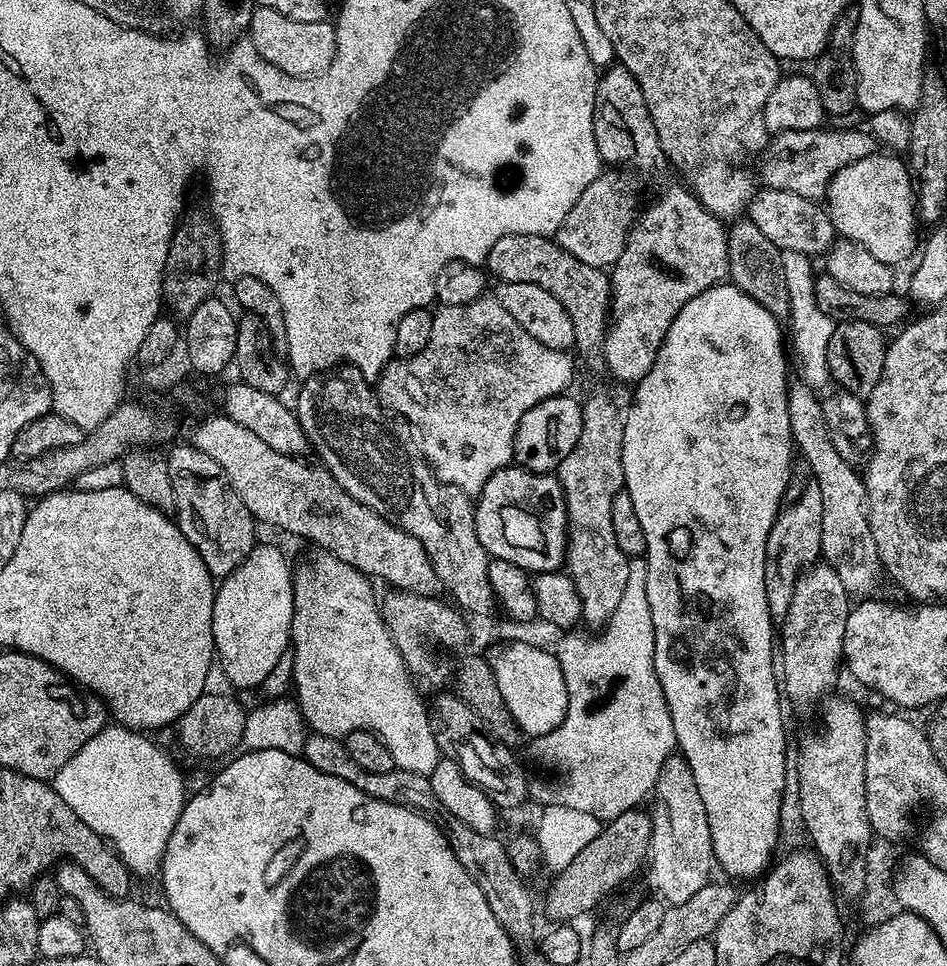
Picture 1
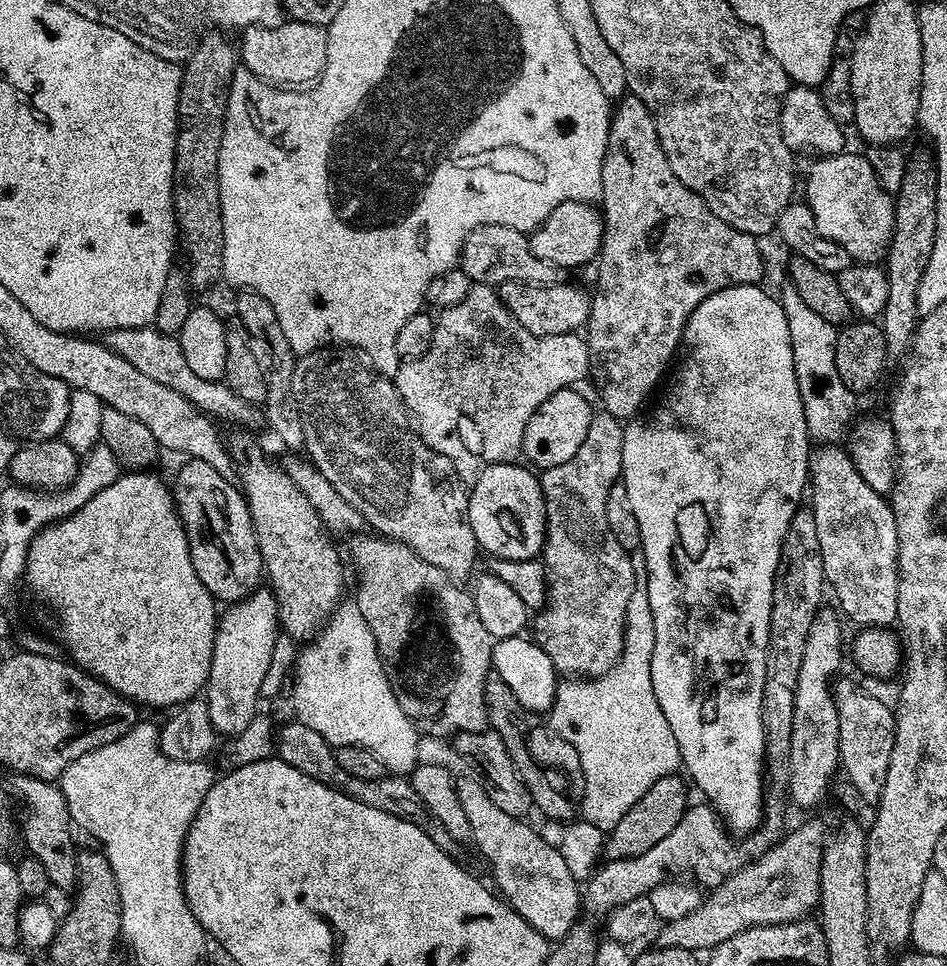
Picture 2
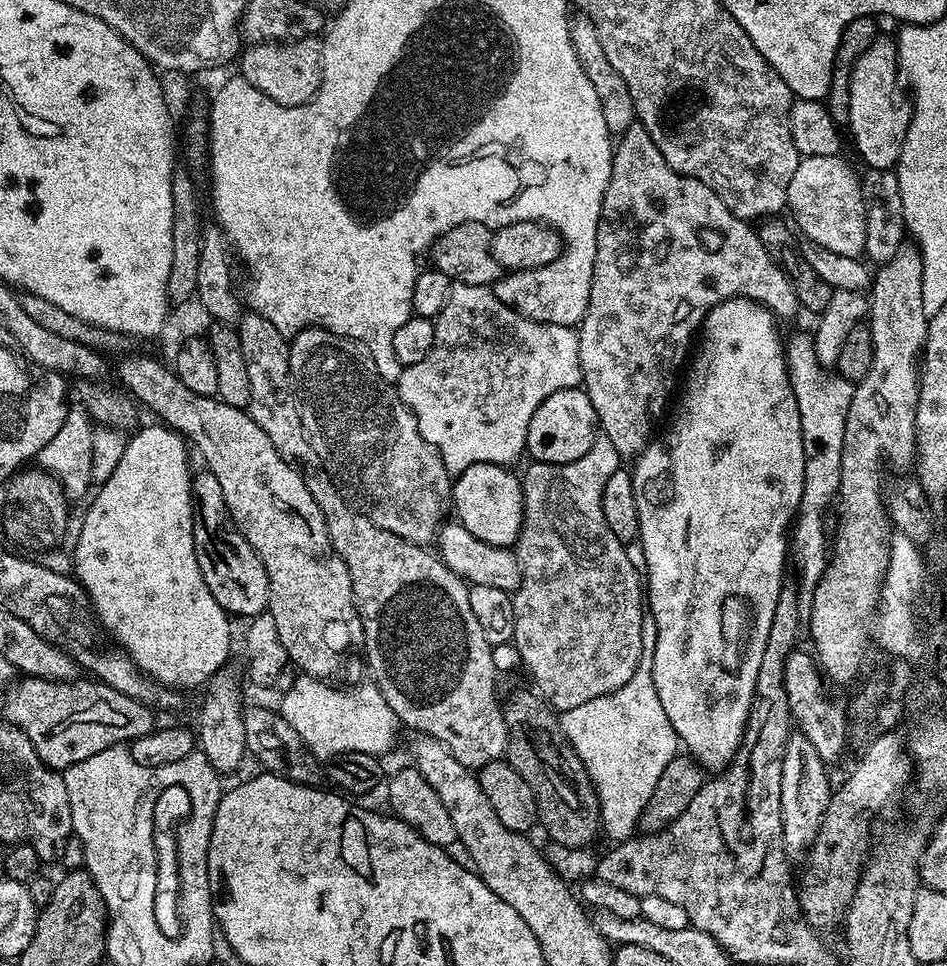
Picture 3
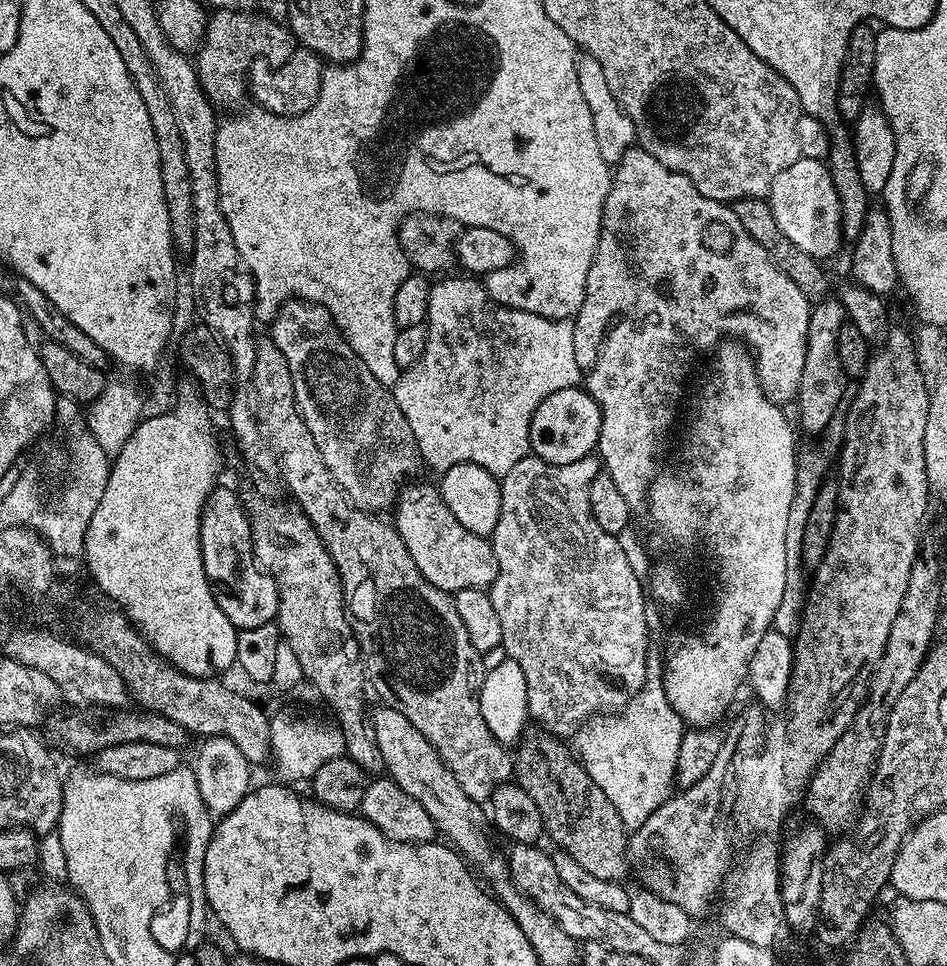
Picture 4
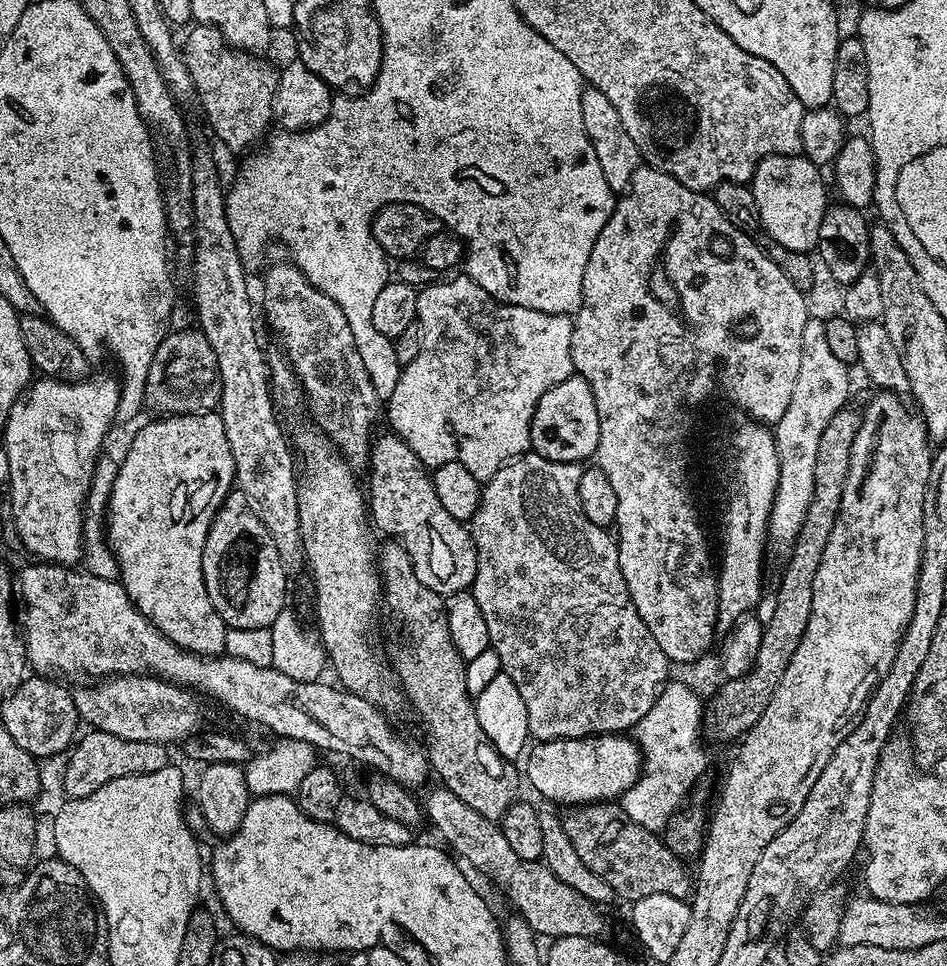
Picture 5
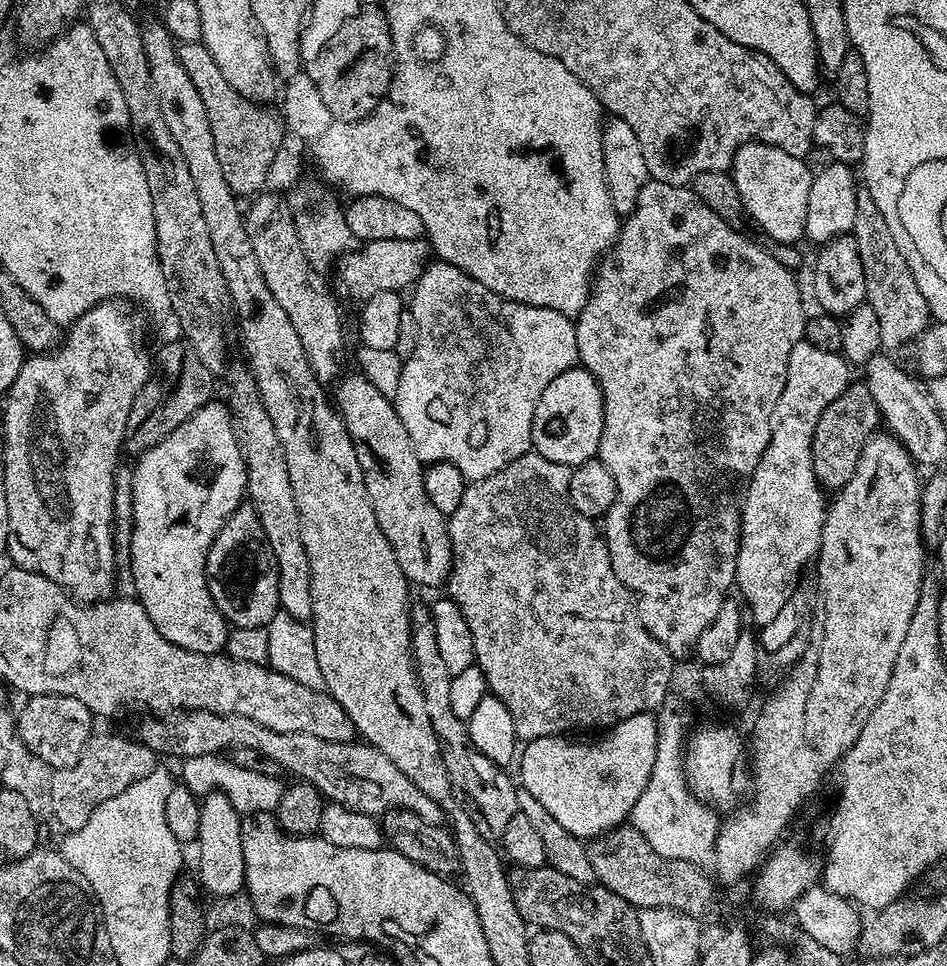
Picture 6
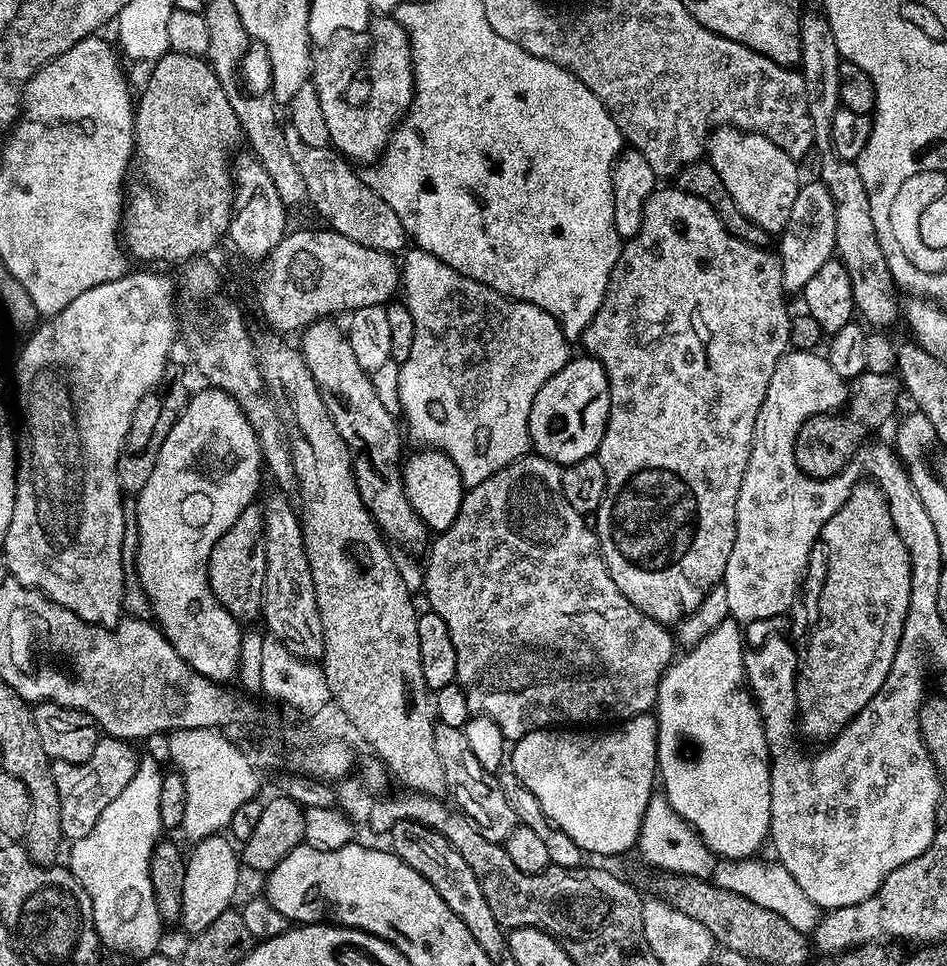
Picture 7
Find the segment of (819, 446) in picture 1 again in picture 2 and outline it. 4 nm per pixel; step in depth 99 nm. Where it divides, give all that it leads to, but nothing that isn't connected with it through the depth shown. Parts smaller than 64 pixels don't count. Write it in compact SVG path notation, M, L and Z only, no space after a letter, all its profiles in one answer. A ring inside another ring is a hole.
M820 446L808 457L808 474L810 477L810 496L812 501L810 507L814 514L814 522L818 530L818 546L822 550L822 566L824 567L824 578L827 587L836 595L836 600L840 603L839 611L845 617L856 623L856 626L892 626L896 624L896 595L898 594L898 526L894 522L891 503L881 493L870 490L866 482L862 482L862 474L854 466L854 462L848 457L847 451L838 446Z

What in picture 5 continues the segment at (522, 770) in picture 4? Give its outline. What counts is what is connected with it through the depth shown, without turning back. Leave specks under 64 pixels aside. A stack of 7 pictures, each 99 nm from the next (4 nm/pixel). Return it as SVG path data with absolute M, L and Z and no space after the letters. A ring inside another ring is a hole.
M601 802L599 804L585 804L571 809L572 816L565 815L563 823L565 832L574 846L575 853L582 858L594 872L602 878L615 892L615 895L625 902L631 902L638 898L647 898L650 894L670 894L679 900L688 900L694 887L694 876L681 857L669 850L668 845L657 833L646 830L626 814L626 810L616 802Z

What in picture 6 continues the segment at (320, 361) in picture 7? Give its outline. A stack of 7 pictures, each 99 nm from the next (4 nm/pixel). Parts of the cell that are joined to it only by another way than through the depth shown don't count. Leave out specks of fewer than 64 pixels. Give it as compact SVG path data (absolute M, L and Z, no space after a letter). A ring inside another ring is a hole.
M363 374L355 375L345 375L335 385L334 404L354 442L354 450L358 454L366 482L366 494L370 498L370 506L374 506L374 518L378 518L378 526L382 534L386 534L386 542L390 542L394 558L398 558L398 566L402 566L404 577L413 585L421 584L424 588L436 588L439 584L441 587L452 573L452 543L445 513L440 512L426 494L425 465L414 454L410 434L406 434L406 426L402 426L402 418L398 418L395 403L380 393L378 386L374 386L374 382L370 382Z

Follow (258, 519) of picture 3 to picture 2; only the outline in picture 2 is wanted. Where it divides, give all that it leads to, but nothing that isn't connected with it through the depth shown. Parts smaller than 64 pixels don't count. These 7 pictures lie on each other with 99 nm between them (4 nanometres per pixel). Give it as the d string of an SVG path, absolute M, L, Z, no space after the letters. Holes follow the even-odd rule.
M240 430L237 433L237 436L230 440L230 455L238 465L238 476L240 472L238 484L243 491L244 499L248 501L248 513L252 519L252 529L258 542L266 580L270 590L276 595L280 627L283 635L291 636L296 642L307 642L324 627L345 595L344 564L340 561L340 552L332 545L333 537L326 531L306 496L289 478L287 471L283 467L271 464L258 449L252 448L252 440L248 437L251 435L247 431Z

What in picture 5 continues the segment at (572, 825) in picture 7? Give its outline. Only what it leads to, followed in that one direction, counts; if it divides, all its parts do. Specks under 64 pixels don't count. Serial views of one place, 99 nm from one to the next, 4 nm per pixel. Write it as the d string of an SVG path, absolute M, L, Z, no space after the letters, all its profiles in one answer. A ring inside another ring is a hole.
M628 734L541 740L531 745L527 758L527 783L529 780L546 799L567 806L615 801L634 787L642 771L640 747Z

